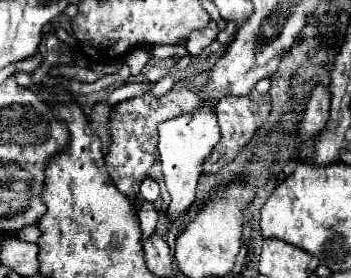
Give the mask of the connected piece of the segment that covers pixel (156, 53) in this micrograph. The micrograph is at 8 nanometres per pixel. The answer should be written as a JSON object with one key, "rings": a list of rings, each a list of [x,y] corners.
{"rings":[[[153,45],[145,47],[151,53],[151,59],[163,59],[163,57],[173,57],[173,55],[185,55],[185,51],[177,45]]]}

